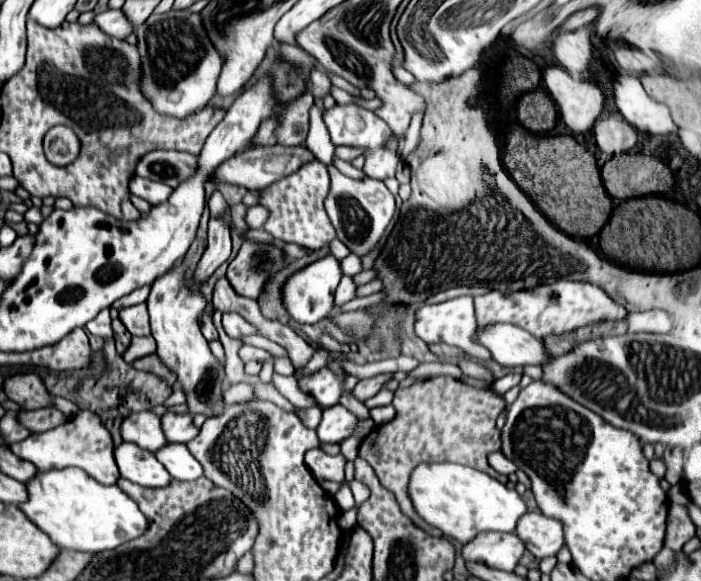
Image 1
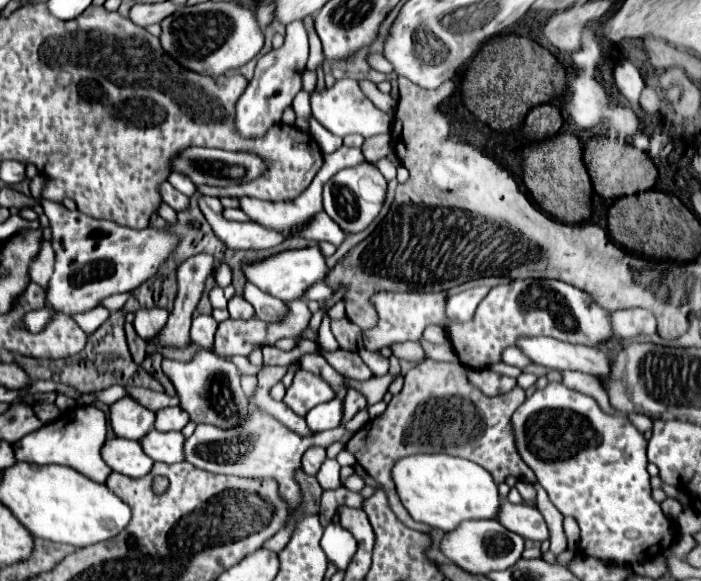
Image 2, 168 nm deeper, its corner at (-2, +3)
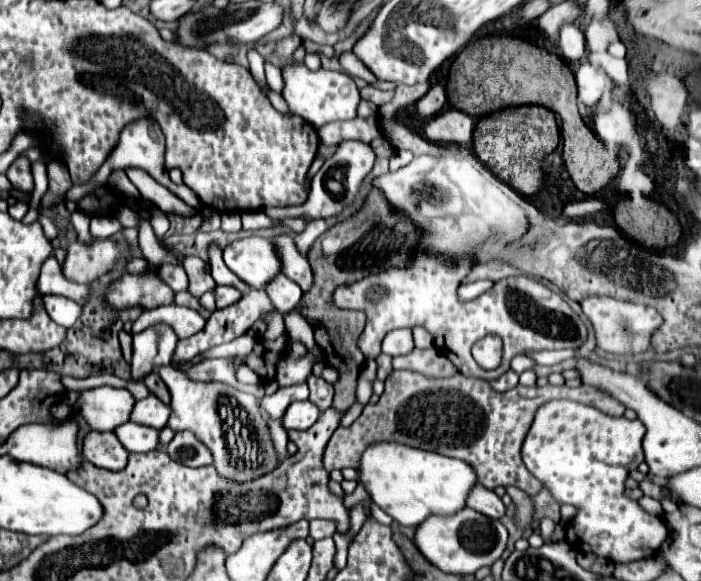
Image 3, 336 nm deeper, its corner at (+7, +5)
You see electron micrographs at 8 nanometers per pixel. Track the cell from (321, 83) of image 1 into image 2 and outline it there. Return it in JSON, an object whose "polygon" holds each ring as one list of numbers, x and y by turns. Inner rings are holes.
{"polygon":[[314,14,306,18,306,28,308,28,308,36,310,36,310,58,308,58,308,70,316,70,318,64,324,62,324,56,322,56,322,44,320,44,320,38,316,36,316,30,314,30]]}

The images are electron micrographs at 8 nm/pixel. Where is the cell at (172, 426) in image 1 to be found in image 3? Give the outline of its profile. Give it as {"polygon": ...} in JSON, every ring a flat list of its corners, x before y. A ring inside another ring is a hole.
{"polygon":[[147,396,139,402,135,402,135,408,131,412,131,420,143,426,151,426,151,428,165,428,171,416,171,408,167,404,163,404,157,396]]}

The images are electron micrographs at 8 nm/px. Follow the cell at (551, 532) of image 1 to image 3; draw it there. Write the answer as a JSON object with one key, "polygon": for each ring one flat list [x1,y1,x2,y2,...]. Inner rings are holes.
{"polygon":[[479,484,471,492,471,498,467,500,467,506,471,506,473,510,477,510,477,512,489,516,489,518,495,518,495,520,499,520,507,514,507,508,501,502,501,498,493,490,487,490]]}

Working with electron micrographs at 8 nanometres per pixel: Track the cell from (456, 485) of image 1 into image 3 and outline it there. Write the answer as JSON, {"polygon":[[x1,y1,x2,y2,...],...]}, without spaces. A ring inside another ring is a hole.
{"polygon":[[379,442,379,446,369,446,363,452,359,482,365,484,371,500,401,526,419,526,433,514,453,516,463,510,467,506,469,492,477,484,477,474,463,460,393,442]]}

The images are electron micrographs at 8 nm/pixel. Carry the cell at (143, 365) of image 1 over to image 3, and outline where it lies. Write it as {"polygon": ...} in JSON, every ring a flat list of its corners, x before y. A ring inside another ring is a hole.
{"polygon":[[149,372,145,378,143,378,143,382,145,382,145,386,151,390,151,394,155,394,161,402,165,402,165,404,169,404,169,390,167,390,167,386,163,384,163,380,159,378,159,374,157,372]]}

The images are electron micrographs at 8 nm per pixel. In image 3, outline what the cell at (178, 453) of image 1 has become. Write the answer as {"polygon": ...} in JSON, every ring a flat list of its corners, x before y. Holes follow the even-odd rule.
{"polygon":[[125,422,123,426,119,426,119,430,115,430,115,434,119,436,119,442,125,446,127,452,153,452,159,450,159,430,149,428,149,426,141,426,135,422]]}

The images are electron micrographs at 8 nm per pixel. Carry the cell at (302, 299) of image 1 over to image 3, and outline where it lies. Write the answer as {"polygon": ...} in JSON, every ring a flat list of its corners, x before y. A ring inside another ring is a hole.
{"polygon":[[257,236,229,244,223,250,223,260,231,272,257,290,263,290,283,270,277,246,271,240]]}

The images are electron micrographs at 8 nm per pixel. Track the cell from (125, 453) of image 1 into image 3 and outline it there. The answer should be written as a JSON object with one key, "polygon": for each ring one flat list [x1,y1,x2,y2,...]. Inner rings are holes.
{"polygon":[[89,432,83,440,83,456,99,468,119,472,127,466,129,452,113,432]]}

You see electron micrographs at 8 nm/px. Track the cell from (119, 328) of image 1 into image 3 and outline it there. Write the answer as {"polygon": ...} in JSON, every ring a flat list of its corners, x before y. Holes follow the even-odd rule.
{"polygon":[[121,330,119,332,119,342,123,354,123,358,127,363,131,362,131,334]]}

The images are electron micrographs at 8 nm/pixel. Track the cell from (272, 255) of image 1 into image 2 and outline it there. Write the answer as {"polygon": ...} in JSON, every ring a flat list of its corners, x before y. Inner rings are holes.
{"polygon":[[216,264,216,268,214,268,212,276,214,276,214,280,216,280,216,284,218,284,220,288,226,288,226,286,232,282,230,268,228,268,228,266,224,266,224,264]]}

